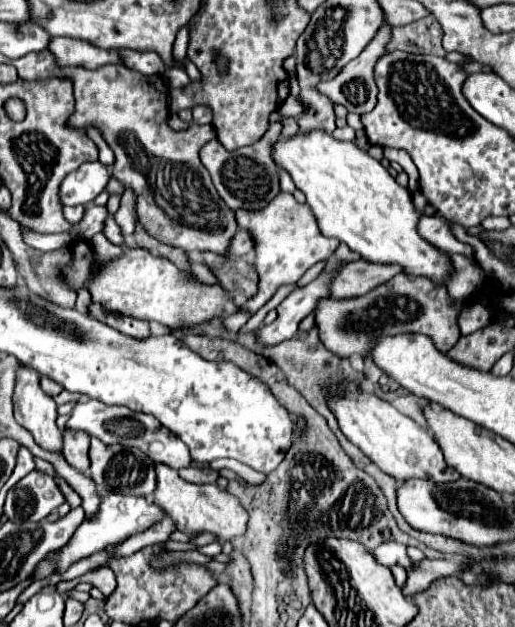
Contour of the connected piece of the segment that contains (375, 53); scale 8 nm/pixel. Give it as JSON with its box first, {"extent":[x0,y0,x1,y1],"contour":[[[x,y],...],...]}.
{"extent":[317,25,390,115],"contour":[[[382,25],[382,27],[378,29],[376,37],[370,41],[370,45],[368,45],[354,61],[350,61],[348,65],[344,65],[344,69],[342,69],[332,81],[320,82],[317,85],[318,91],[326,95],[328,99],[332,99],[334,103],[344,105],[344,107],[346,107],[348,111],[352,111],[352,113],[364,115],[364,113],[372,111],[374,105],[376,105],[376,95],[378,95],[372,69],[374,69],[374,63],[380,59],[380,55],[386,51],[388,39],[390,39],[390,27],[388,27],[388,25]]]}

